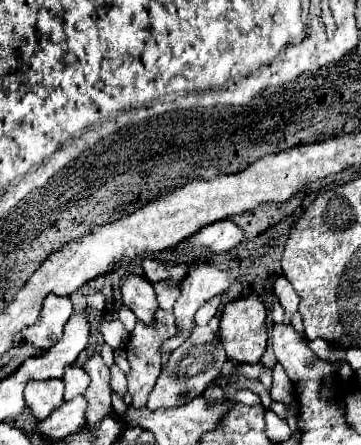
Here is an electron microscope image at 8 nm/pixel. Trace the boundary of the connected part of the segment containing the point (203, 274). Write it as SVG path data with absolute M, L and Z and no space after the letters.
M199 264L189 270L185 282L181 284L181 296L175 302L173 314L177 324L177 334L193 334L197 328L193 316L195 312L209 302L213 296L225 292L229 288L229 278L217 268L211 268L209 264Z

